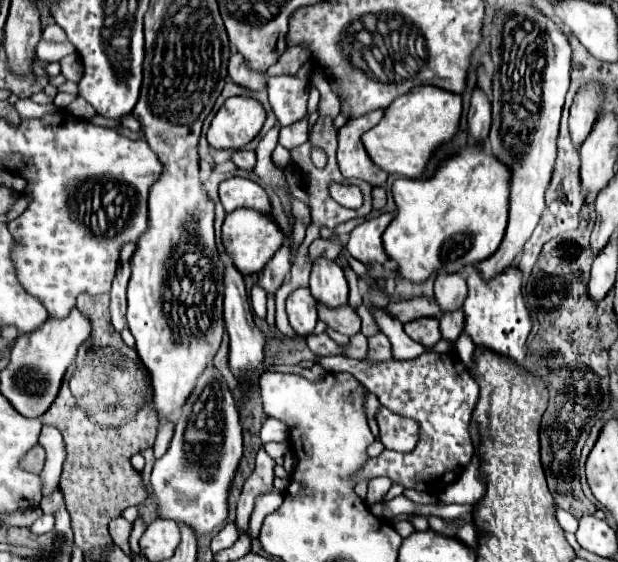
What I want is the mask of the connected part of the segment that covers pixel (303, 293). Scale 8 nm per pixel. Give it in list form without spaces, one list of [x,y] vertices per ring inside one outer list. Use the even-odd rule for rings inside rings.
[[[301,287],[287,297],[287,315],[289,315],[291,327],[295,329],[297,335],[307,337],[315,329],[317,301],[313,299],[313,295],[307,287]]]

